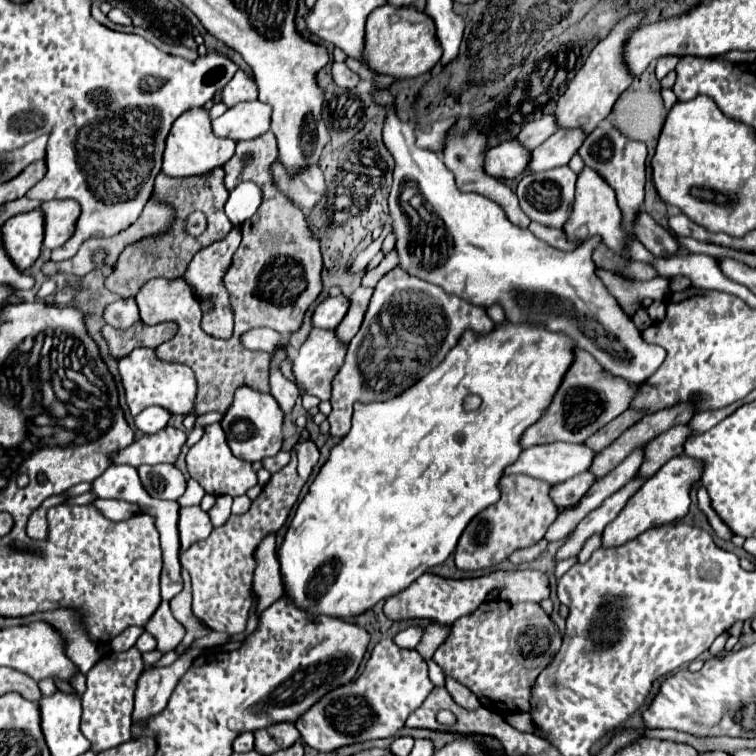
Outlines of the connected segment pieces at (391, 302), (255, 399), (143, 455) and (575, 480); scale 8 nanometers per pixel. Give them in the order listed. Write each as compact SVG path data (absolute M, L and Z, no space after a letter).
M401 267L391 269L377 283L363 325L349 341L345 363L333 379L333 411L327 417L331 435L341 439L349 433L355 401L387 401L401 395L445 359L465 329L489 333L493 327L485 307L443 293L437 285L411 277Z
M239 387L235 391L235 401L225 413L221 427L227 435L227 443L233 451L235 457L243 461L261 461L265 457L271 457L279 453L281 443L283 443L283 411L277 405L277 401L267 395L253 391L249 387Z
M171 425L161 429L155 435L145 435L131 443L127 449L119 451L115 457L115 463L127 463L133 467L139 467L143 463L157 465L157 463L175 463L181 447L187 441L187 433L179 431Z
M581 473L575 475L563 483L553 485L551 489L551 499L557 507L561 509L571 509L575 505L579 505L581 497L589 491L589 487L597 481L597 477L593 473Z

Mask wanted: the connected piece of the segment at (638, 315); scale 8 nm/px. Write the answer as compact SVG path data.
M641 307L632 317L632 320L639 331L643 331L653 324L644 307Z

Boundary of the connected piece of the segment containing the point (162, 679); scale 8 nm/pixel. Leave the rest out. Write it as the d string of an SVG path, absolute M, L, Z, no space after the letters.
M192 648L184 653L169 667L159 669L145 669L137 683L135 691L135 709L133 709L133 721L147 721L155 717L155 713L161 713L177 685L177 681L183 677L183 673L191 667L193 661L203 653L203 650Z

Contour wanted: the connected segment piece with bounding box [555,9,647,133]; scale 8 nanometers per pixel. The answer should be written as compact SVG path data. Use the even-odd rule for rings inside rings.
M645 9L627 15L625 19L621 19L615 25L615 29L611 29L611 33L603 41L599 41L595 45L595 49L589 53L587 61L577 71L577 75L573 77L573 81L567 87L567 91L563 93L563 97L557 103L555 119L557 119L559 127L563 127L563 129L583 127L587 133L591 133L609 115L609 111L613 109L613 105L619 99L619 95L633 81L633 75L631 75L631 71L627 69L627 65L623 61L623 49L627 45L627 37L631 37L631 33L641 25L645 15L647 15Z

